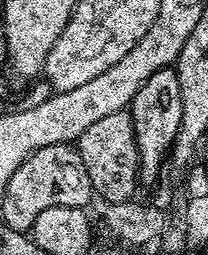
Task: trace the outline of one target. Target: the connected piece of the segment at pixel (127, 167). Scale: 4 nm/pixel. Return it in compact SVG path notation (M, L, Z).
M130 110L108 113L102 121L89 125L85 133L77 140L77 150L85 165L85 173L89 173L91 190L96 196L103 198L104 204L126 203L132 198L135 186L140 186L139 150L135 140L135 130Z

